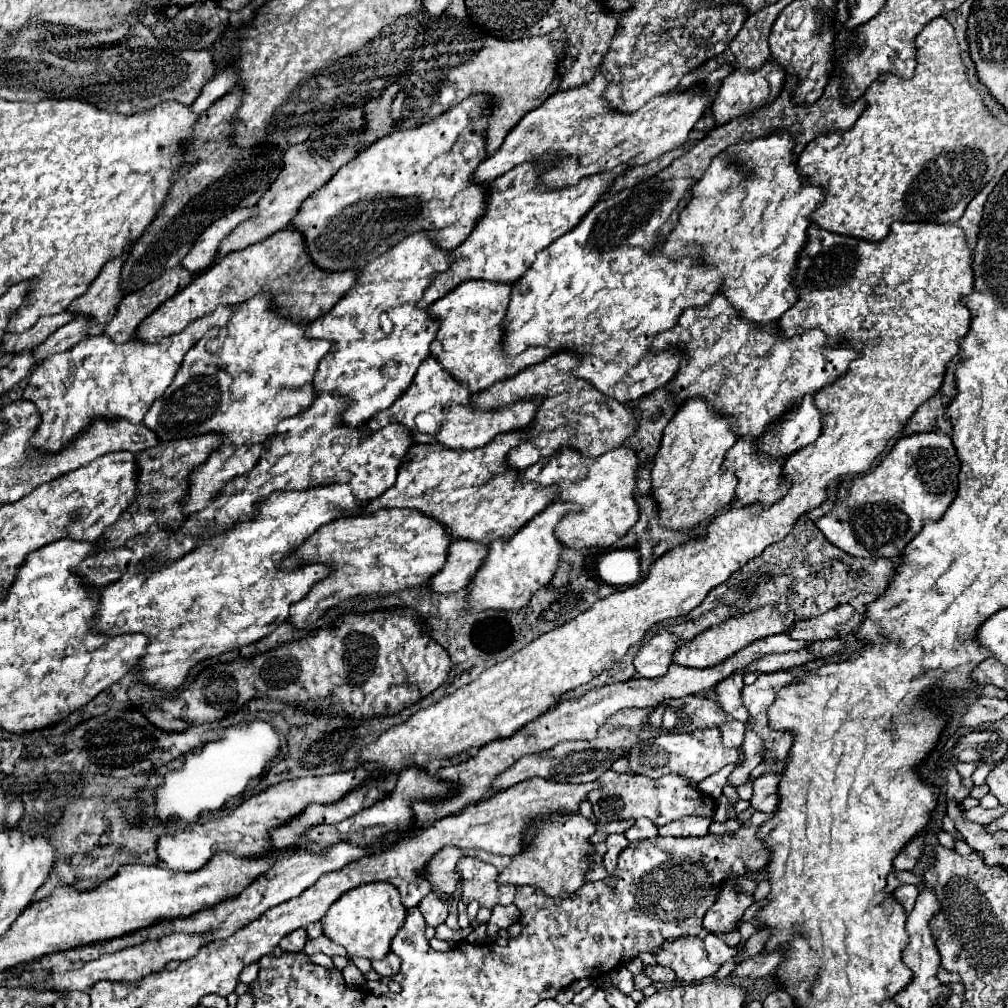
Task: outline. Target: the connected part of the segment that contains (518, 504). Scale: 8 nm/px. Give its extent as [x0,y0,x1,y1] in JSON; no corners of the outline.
[366,428,558,544]

